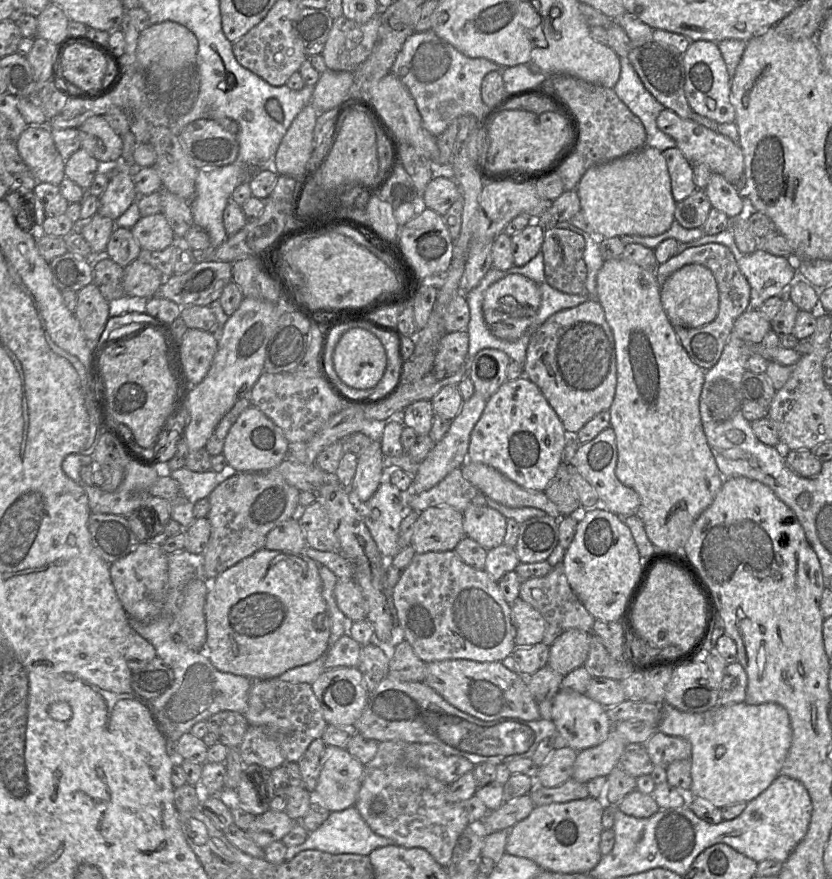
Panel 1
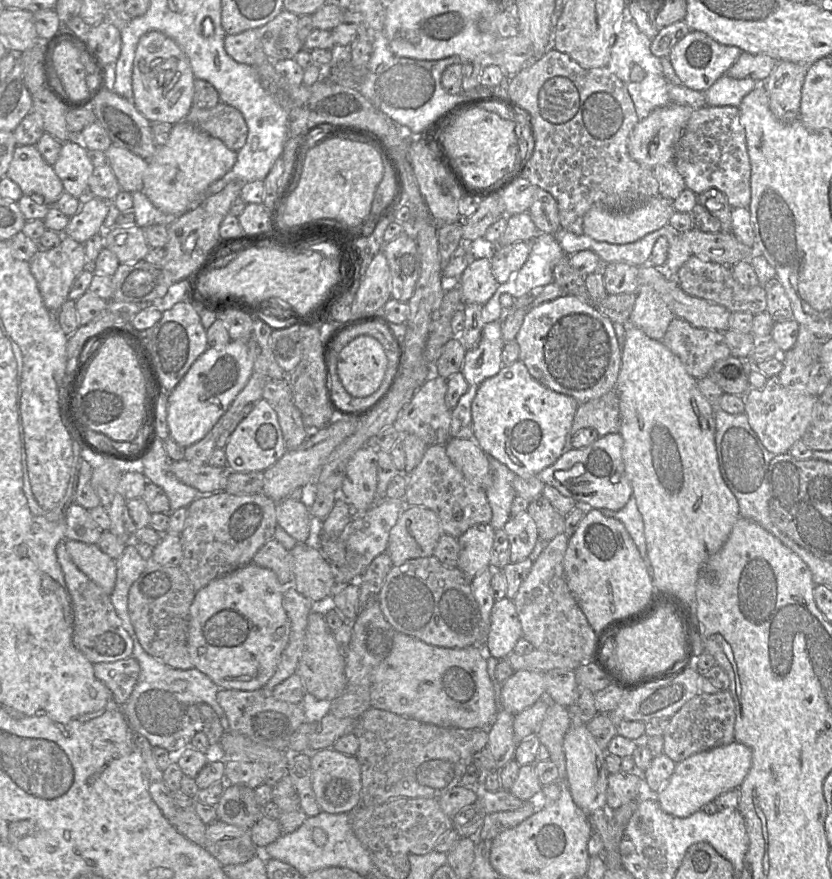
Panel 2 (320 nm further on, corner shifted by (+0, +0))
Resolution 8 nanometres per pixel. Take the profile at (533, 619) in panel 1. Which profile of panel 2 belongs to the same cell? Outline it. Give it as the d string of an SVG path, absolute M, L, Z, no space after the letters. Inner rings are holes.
M506 597L495 601L485 639L485 653L498 660L504 659L514 651L521 637L522 627L514 601Z

